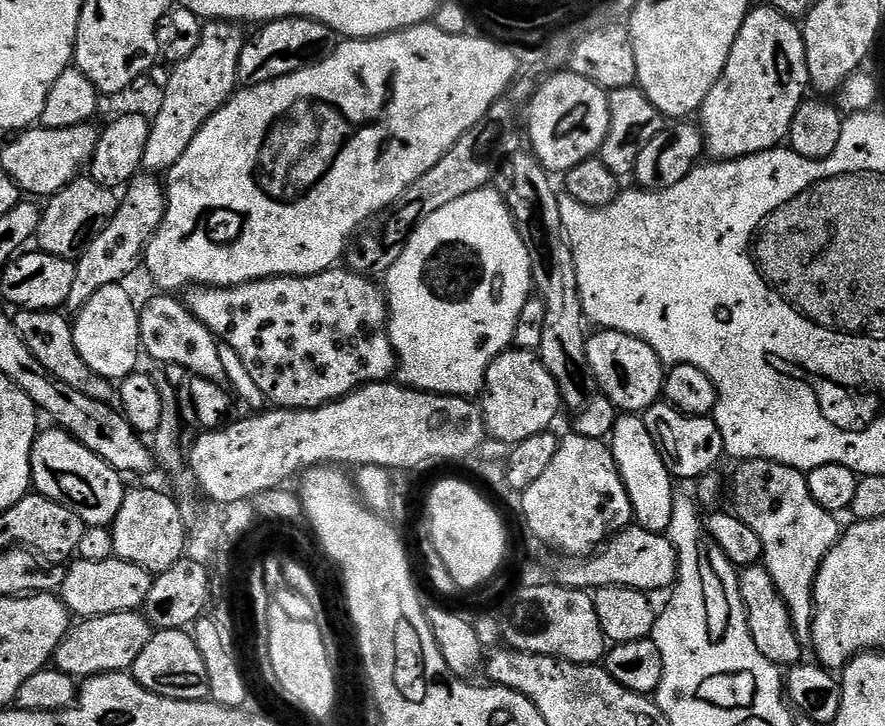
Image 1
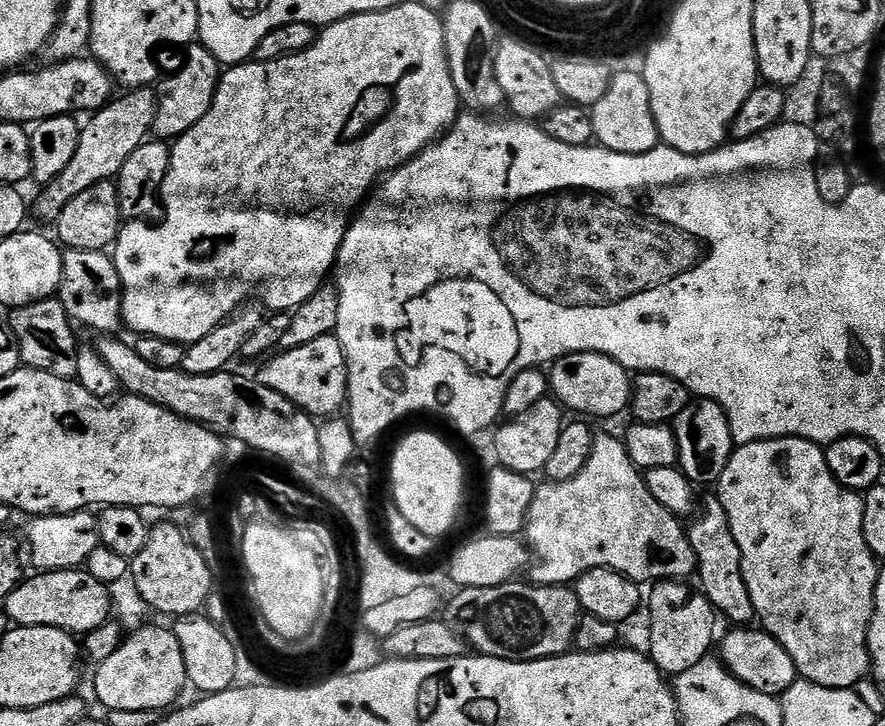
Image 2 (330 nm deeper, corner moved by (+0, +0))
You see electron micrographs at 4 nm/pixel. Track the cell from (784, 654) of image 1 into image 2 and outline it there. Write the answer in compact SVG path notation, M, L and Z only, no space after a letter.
M715 494L709 496L705 504L703 501L699 505L698 515L691 521L693 524L689 523L686 528L688 541L696 555L696 576L700 580L698 588L717 613L729 620L729 625L748 626L756 620L756 611L742 574L742 554L738 550L738 542L734 542L734 530L730 530L720 497Z

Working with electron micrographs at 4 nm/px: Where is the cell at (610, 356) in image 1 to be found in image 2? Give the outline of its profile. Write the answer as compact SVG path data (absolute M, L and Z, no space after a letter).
M597 352L566 354L562 358L552 361L550 371L548 372L548 387L551 395L569 413L576 412L572 414L579 414L584 418L592 418L588 416L616 416L623 408L625 411L632 402L633 383L633 377L627 368L623 368L618 362L614 362L614 358L610 358L606 354L598 354Z

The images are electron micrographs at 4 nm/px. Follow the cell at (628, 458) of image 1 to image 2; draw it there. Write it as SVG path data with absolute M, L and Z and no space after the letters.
M660 582L651 589L646 596L646 612L648 608L648 648L647 655L660 667L665 677L675 678L682 675L690 666L698 666L698 662L709 659L711 650L714 648L716 636L716 620L718 613L712 604L699 591L688 589L689 585L684 582Z

